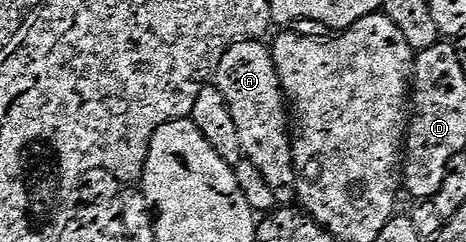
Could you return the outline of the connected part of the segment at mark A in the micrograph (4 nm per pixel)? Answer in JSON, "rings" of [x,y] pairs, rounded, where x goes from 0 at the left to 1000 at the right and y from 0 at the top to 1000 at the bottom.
{"rings":[[[556,165],[504,178],[466,260],[459,351],[494,450],[526,661],[536,665],[573,773],[592,802],[594,835],[620,835],[629,818],[635,756],[622,475],[582,198]]]}

